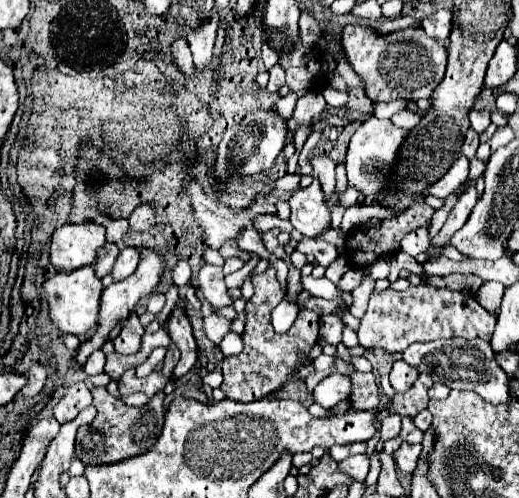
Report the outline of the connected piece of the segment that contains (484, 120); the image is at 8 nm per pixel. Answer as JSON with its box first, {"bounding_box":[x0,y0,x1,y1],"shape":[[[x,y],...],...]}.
{"bounding_box":[470,110,490,134],"shape":[[[470,110],[470,126],[482,134],[490,126],[490,114],[486,110]]]}

